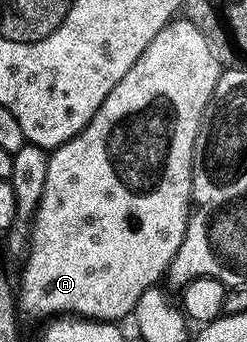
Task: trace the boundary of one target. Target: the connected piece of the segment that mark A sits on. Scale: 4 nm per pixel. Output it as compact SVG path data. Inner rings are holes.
M185 18L175 19L144 50L140 62L128 70L124 82L108 94L104 106L92 118L92 122L72 142L53 149L49 153L48 182L45 183L43 200L34 216L33 231L30 233L28 251L22 268L22 289L17 289L17 302L23 317L31 316L34 320L49 321L51 318L81 318L84 320L100 320L104 324L129 321L137 310L137 303L147 293L149 288L159 287L167 279L176 254L180 254L180 246L184 246L184 234L188 230L190 209L194 206L194 155L196 142L202 125L210 111L210 103L214 97L216 86L224 71L223 61L219 60L217 52Z

